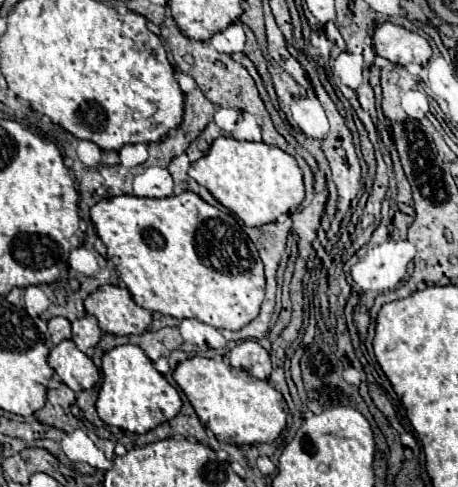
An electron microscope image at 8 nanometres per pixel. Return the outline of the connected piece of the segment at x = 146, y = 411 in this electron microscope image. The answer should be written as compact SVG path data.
M120 345L102 357L102 387L96 399L98 417L130 433L146 433L156 425L170 421L182 407L178 391L154 369L154 363L136 345Z

